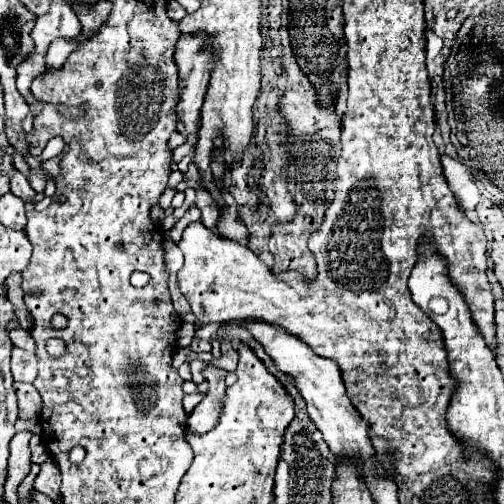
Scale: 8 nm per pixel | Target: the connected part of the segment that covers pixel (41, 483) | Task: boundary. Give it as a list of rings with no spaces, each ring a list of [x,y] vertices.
[[[47,457],[47,461],[41,465],[39,475],[35,477],[35,489],[49,495],[54,502],[58,502],[61,499],[60,485],[61,471],[59,471],[55,459]]]

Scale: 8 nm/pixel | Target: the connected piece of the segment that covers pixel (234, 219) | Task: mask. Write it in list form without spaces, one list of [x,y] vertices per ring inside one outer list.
[[[223,191],[223,199],[225,199],[225,211],[221,213],[221,219],[219,219],[219,233],[221,237],[227,237],[227,239],[235,239],[239,243],[247,243],[247,229],[243,227],[239,215],[237,215],[237,207],[235,207],[235,201],[229,193]]]

